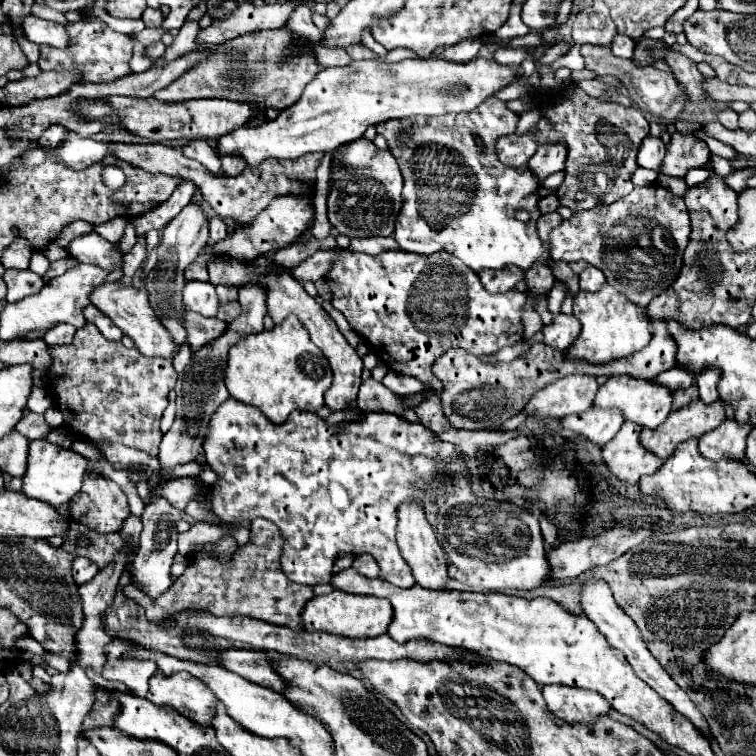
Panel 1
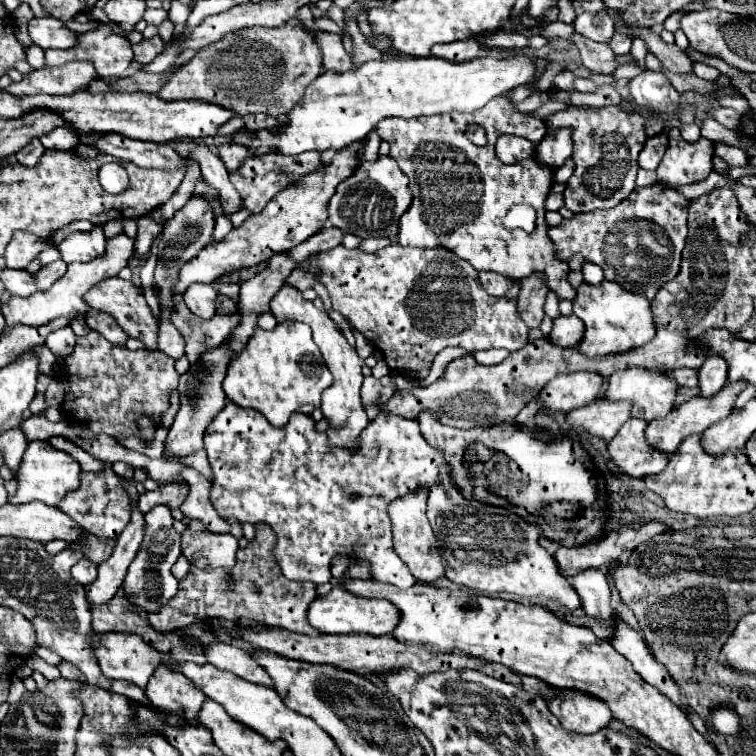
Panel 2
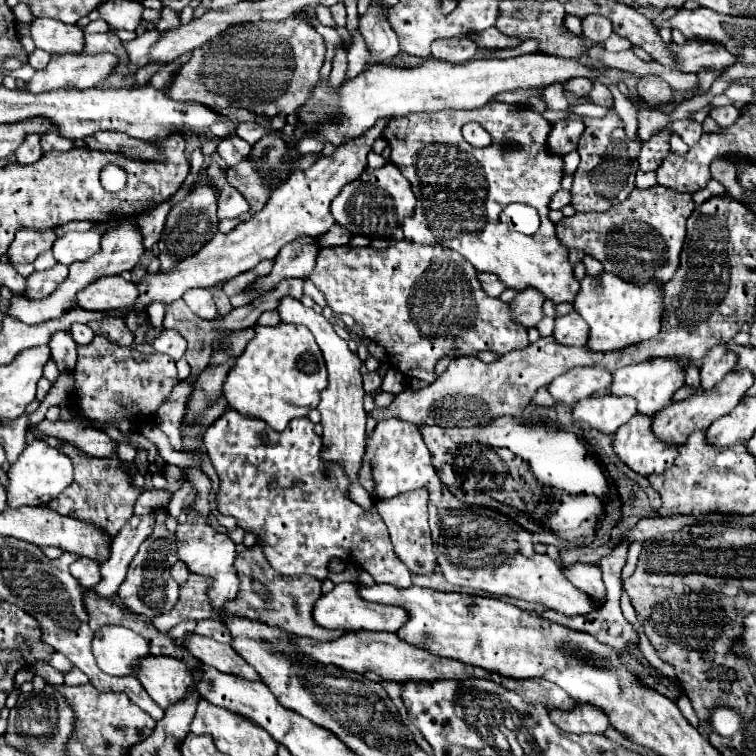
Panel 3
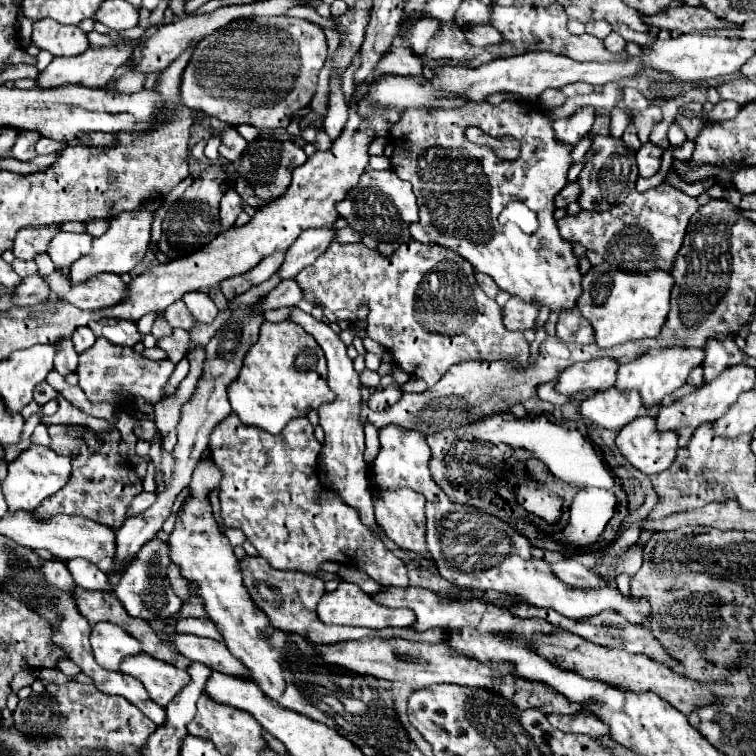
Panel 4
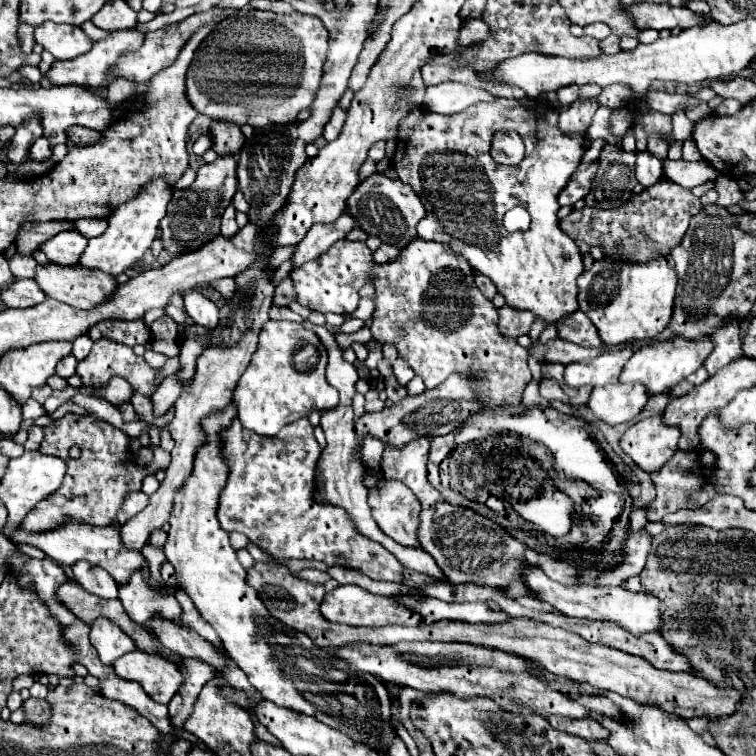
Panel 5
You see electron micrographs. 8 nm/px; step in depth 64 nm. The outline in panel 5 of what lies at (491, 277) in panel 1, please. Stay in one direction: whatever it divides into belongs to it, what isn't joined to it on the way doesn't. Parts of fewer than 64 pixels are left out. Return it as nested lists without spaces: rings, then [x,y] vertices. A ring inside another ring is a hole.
[[[476,274],[474,278],[476,278],[476,286],[480,288],[480,292],[482,292],[488,300],[492,300],[492,298],[496,296],[496,286],[492,284],[492,280],[490,280],[488,276],[484,276],[484,274]]]

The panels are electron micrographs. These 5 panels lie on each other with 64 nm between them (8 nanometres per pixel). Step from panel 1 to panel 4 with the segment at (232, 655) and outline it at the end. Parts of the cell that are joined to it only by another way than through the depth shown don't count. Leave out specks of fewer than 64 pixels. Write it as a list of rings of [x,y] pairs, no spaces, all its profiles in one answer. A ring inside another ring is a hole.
[[[168,634],[170,644],[176,646],[176,650],[186,656],[188,660],[202,662],[210,666],[212,670],[218,670],[222,674],[230,676],[248,676],[250,672],[244,668],[242,662],[238,662],[222,642],[210,640],[210,638],[198,638],[194,634]]]

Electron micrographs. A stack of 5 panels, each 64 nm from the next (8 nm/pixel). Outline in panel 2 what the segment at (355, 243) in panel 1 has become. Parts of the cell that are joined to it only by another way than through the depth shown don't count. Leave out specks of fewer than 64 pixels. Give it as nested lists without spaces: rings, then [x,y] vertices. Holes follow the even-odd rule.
[[[368,238],[368,240],[364,240],[362,242],[362,250],[366,250],[366,252],[376,252],[376,250],[380,250],[380,248],[384,248],[384,246],[388,246],[390,244],[390,240],[388,238]]]

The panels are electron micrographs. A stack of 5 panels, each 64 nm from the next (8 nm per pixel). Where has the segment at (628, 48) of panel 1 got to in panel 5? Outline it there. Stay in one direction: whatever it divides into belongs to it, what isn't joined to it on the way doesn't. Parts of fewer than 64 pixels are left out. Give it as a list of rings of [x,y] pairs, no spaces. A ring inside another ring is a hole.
[[[610,34],[608,38],[600,40],[600,50],[604,50],[604,54],[620,52],[620,38],[616,34]]]

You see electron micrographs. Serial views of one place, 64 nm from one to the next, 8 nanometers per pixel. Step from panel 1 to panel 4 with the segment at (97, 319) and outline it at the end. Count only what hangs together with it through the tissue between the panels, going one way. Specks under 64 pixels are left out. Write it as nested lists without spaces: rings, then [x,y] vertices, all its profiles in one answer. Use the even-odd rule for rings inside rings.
[[[108,318],[108,322],[104,322],[104,324],[90,326],[90,330],[94,332],[96,338],[104,336],[112,344],[118,344],[118,346],[134,346],[134,344],[138,344],[142,340],[136,322],[128,322],[128,320]]]

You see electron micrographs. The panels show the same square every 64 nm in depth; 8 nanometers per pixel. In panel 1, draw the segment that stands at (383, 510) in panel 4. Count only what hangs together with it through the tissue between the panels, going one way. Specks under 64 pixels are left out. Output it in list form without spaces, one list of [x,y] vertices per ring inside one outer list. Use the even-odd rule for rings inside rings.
[[[408,500],[402,502],[398,506],[398,526],[396,526],[396,544],[400,548],[402,558],[408,562],[408,566],[412,568],[412,574],[416,578],[416,582],[424,588],[432,588],[432,590],[440,590],[444,588],[446,580],[448,580],[448,570],[446,570],[446,558],[444,552],[434,536],[432,526],[426,520],[424,508],[420,502],[416,500]]]

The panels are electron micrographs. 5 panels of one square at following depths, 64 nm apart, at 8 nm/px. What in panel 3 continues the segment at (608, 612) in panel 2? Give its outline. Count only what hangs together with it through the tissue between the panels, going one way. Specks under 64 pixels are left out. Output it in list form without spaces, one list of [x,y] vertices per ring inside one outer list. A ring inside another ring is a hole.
[[[572,564],[572,566],[562,566],[564,576],[580,590],[588,592],[588,596],[600,600],[606,592],[604,582],[602,582],[602,570],[592,564]]]

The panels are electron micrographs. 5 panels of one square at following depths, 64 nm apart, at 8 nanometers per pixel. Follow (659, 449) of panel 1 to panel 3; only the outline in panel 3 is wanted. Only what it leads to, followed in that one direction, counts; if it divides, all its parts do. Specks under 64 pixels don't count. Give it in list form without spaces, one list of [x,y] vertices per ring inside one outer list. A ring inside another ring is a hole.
[[[732,370],[732,372],[728,372],[728,378],[724,378],[724,382],[720,382],[720,386],[714,386],[714,390],[704,390],[700,394],[694,394],[686,400],[674,402],[674,404],[666,406],[664,410],[660,410],[660,414],[656,414],[652,420],[652,430],[664,442],[684,444],[686,438],[694,430],[706,430],[714,420],[730,414],[732,408],[740,402],[740,398],[746,394],[746,390],[752,384],[754,384],[754,378],[752,378],[752,374],[748,374],[748,370],[740,370],[740,374],[736,374],[736,370]]]

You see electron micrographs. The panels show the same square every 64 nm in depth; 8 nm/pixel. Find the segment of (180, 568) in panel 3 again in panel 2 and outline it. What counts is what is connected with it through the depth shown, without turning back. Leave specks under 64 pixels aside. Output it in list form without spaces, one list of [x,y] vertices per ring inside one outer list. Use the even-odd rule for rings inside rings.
[[[180,555],[176,563],[172,567],[172,574],[177,580],[184,579],[190,572],[190,563],[184,556]]]

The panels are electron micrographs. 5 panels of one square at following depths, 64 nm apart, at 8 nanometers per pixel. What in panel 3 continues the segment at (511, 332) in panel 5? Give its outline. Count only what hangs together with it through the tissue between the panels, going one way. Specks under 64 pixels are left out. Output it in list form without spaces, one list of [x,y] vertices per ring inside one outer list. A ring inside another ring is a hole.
[[[528,288],[522,294],[516,294],[516,298],[510,302],[512,322],[522,324],[524,328],[534,328],[544,316],[542,304],[544,304],[544,298],[534,288]]]

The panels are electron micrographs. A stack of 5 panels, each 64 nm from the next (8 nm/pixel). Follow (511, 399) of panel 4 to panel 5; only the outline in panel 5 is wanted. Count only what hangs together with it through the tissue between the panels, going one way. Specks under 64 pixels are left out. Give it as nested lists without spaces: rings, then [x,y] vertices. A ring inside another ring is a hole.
[[[554,338],[546,344],[546,362],[558,362],[558,364],[572,364],[582,358],[592,358],[592,348],[582,348],[572,342],[564,342],[560,338]],[[452,374],[440,388],[426,390],[418,396],[406,396],[404,400],[380,410],[380,412],[366,412],[364,410],[364,396],[356,394],[354,398],[354,412],[356,412],[356,436],[360,438],[358,458],[362,458],[362,440],[366,434],[378,438],[384,446],[404,446],[412,438],[422,436],[440,436],[456,430],[468,416],[480,410],[480,402],[472,392],[472,382],[462,374]]]

